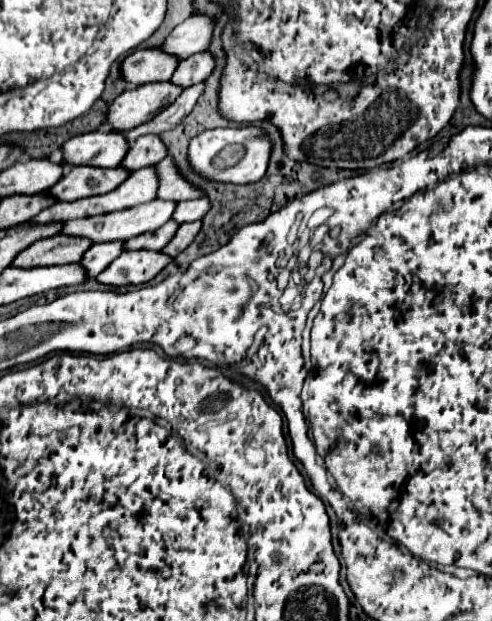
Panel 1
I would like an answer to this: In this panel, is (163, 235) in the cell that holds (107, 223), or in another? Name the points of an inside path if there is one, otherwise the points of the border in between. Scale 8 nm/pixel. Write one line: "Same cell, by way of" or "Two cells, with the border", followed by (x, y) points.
Two cells, with the border (124, 243), (135, 236), (143, 235), (145, 232), (154, 232), (172, 219)

